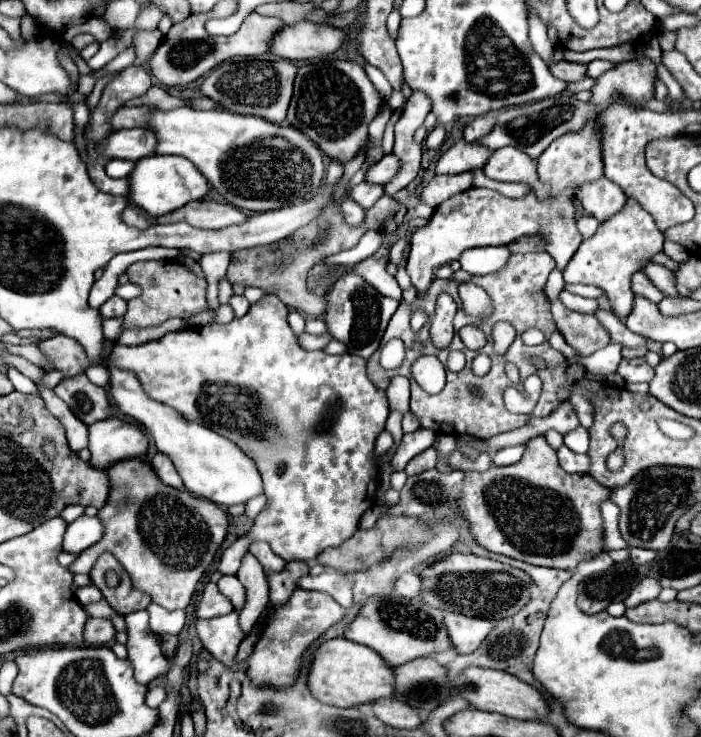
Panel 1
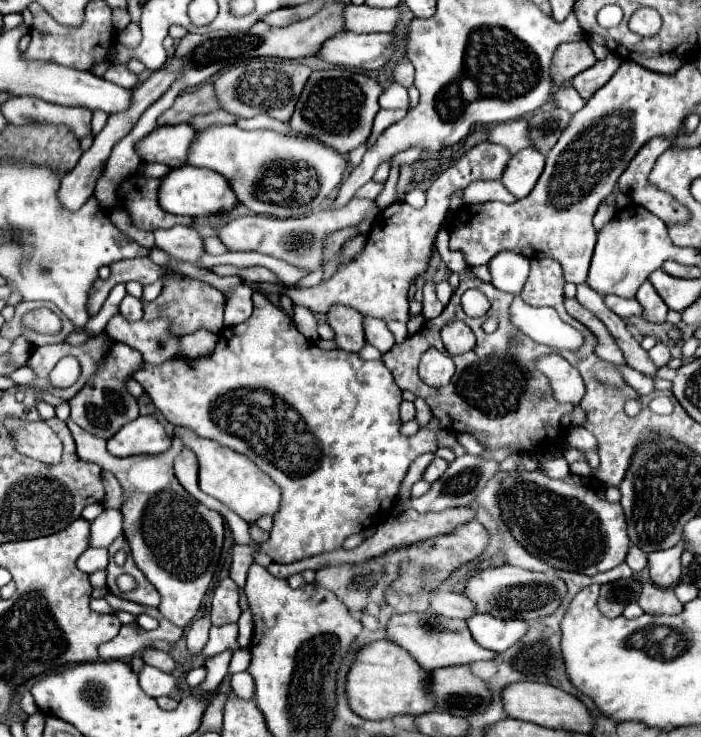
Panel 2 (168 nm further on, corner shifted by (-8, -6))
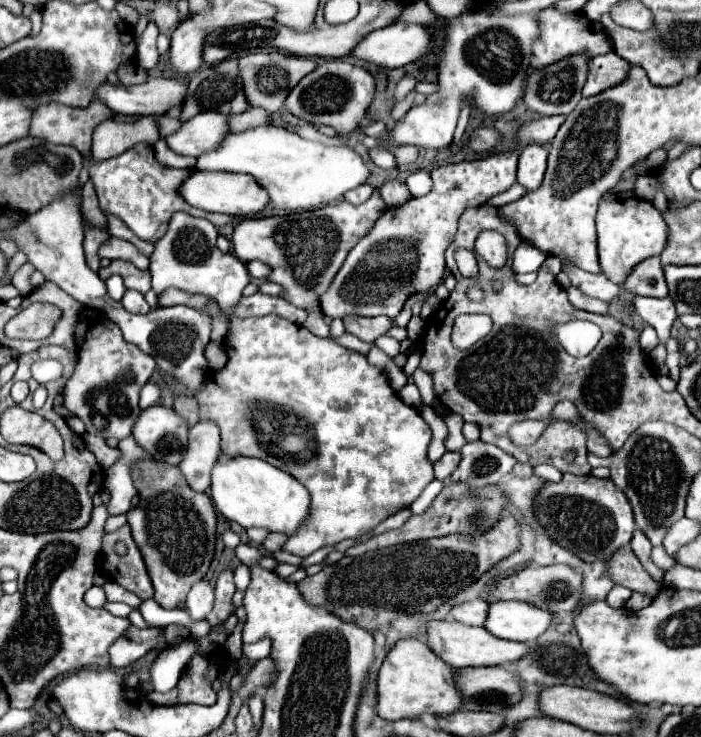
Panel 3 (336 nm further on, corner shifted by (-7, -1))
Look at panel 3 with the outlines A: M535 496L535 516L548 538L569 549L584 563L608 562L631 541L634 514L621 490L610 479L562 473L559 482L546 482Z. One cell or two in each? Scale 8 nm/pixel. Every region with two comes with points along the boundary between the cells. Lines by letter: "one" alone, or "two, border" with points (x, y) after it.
A: one

